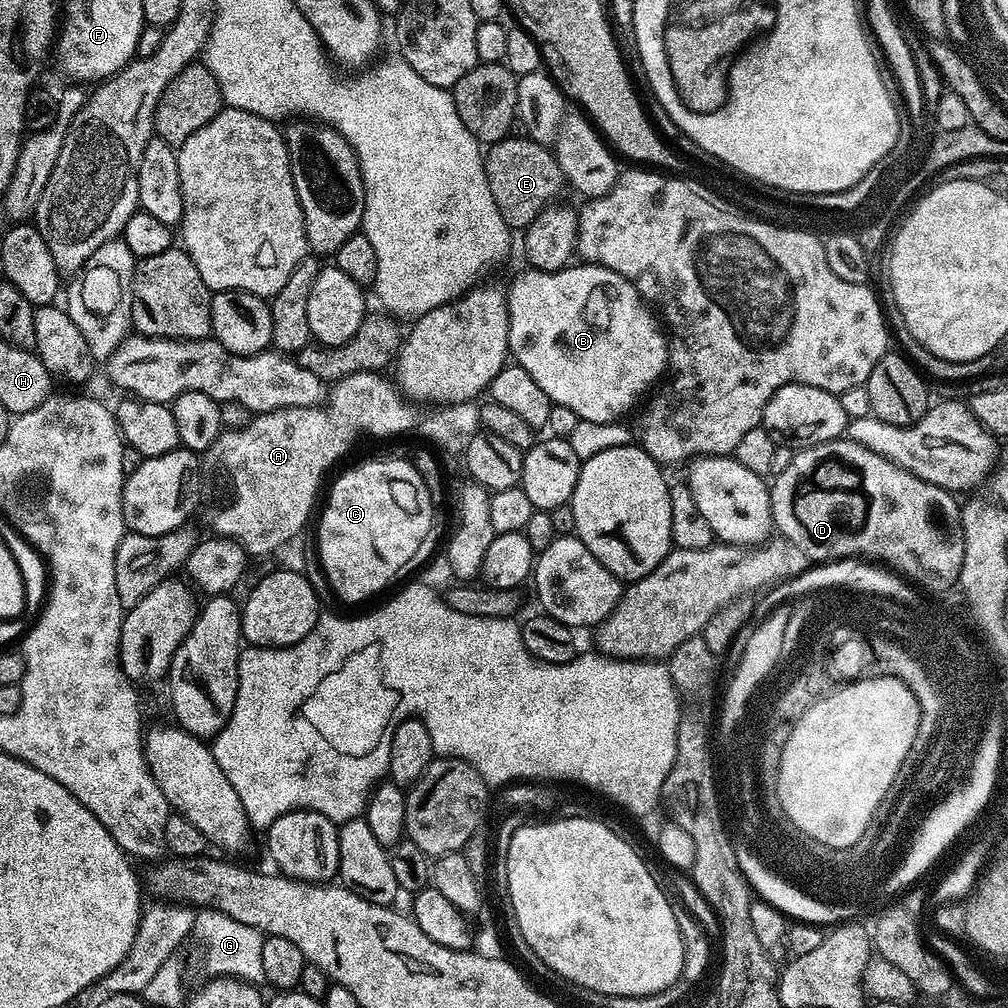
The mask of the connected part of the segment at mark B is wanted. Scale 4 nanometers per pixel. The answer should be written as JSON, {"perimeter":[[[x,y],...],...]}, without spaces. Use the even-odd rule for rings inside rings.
{"perimeter":[[[576,262],[558,272],[543,272],[533,267],[526,270],[506,290],[511,359],[546,390],[553,404],[574,410],[580,420],[617,422],[624,418],[636,399],[651,384],[659,385],[660,375],[669,371],[670,340],[657,313],[622,274],[601,264]]]}

